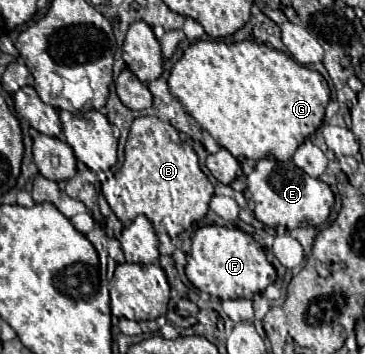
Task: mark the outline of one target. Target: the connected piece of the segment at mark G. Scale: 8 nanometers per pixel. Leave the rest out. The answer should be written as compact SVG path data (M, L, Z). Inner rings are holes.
M199 41L199 43L193 43L185 49L183 57L173 65L171 69L171 77L169 77L169 89L171 93L181 101L181 105L185 107L185 111L195 117L195 121L221 145L225 147L233 157L247 157L247 159L265 159L265 157L271 157L275 161L289 161L293 157L293 153L297 151L297 147L307 141L309 137L315 135L315 131L321 127L323 123L323 117L325 117L325 107L327 107L327 101L329 101L329 85L327 81L323 79L321 73L313 71L313 69L307 69L303 65L299 65L295 59L291 59L287 53L283 51L277 51L273 47L267 47L263 43L257 43L257 41L239 41L239 43L225 43L225 41Z

